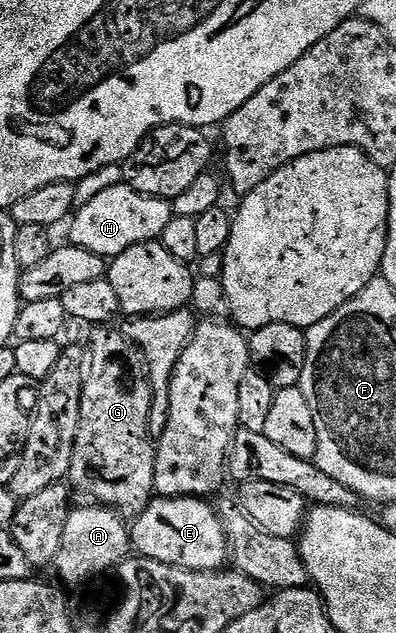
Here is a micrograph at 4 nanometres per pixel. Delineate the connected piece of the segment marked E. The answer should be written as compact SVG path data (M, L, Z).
M159 496L153 497L152 503L146 507L141 514L135 518L131 523L131 545L134 547L135 553L140 553L144 560L152 564L159 564L160 566L177 566L180 570L219 570L229 561L230 547L228 545L228 534L224 530L224 521L221 520L219 513L215 509L208 507L209 503L202 498L161 498Z

